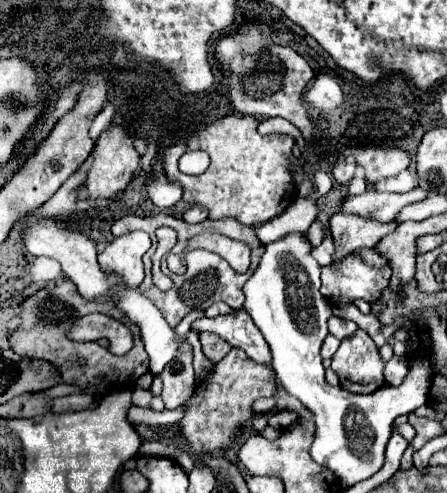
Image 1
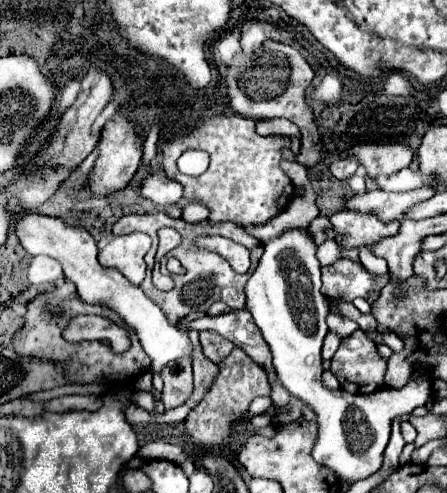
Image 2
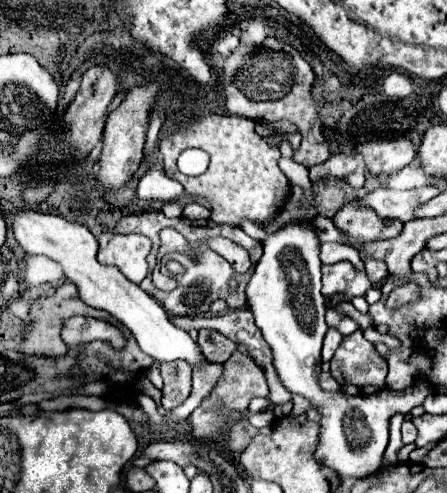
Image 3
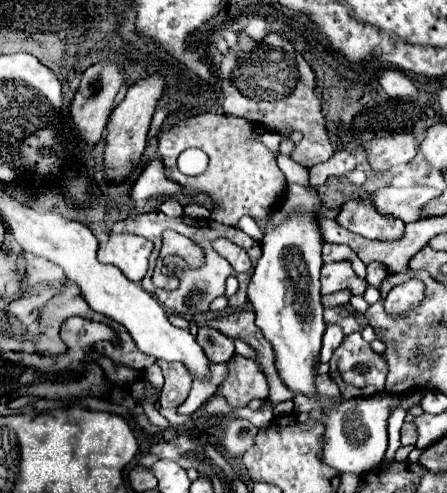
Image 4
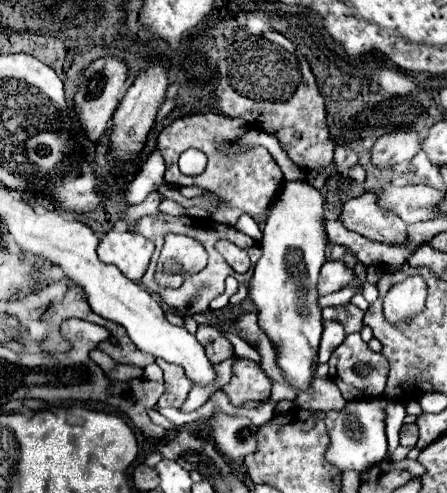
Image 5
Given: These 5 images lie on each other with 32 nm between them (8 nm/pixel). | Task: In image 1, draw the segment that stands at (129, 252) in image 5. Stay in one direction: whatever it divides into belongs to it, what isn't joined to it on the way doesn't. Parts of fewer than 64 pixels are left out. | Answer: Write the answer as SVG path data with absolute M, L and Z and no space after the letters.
M132 232L114 238L106 250L98 256L100 268L106 274L118 274L124 288L138 288L144 280L142 254L150 248L150 238L146 232Z

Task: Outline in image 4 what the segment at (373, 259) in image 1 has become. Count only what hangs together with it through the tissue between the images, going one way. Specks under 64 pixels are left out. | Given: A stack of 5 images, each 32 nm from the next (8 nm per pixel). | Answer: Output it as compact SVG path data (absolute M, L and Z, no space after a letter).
M373 262L366 266L366 280L367 282L376 287L379 288L382 280L385 278L385 276L388 274L387 268L382 263Z

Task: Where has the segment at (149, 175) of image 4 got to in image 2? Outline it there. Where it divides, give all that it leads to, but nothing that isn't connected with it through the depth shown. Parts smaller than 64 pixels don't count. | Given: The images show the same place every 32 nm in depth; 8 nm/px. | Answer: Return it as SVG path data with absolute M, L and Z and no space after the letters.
M152 174L148 176L144 182L142 182L142 196L152 200L154 204L158 206L172 206L176 204L180 198L182 198L182 188L178 182L172 182L168 178L160 178L158 174Z

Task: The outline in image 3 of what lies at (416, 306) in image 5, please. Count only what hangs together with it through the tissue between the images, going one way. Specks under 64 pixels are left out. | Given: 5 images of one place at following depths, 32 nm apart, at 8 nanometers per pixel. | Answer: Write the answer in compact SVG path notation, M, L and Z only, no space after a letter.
M410 282L410 284L404 284L404 286L398 286L398 288L394 288L386 304L388 304L390 308L400 308L400 306L408 304L410 300L414 300L416 296L418 296L418 286Z

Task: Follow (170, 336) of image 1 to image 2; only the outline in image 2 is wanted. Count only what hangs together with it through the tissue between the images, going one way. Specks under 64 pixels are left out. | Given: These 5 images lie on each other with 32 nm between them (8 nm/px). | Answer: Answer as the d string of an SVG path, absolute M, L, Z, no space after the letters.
M30 212L28 216L24 216L18 222L16 234L28 254L32 254L32 256L42 254L42 256L50 256L50 258L58 260L64 268L64 276L76 284L82 300L86 300L90 304L110 306L126 320L126 324L130 324L136 330L144 352L152 360L152 366L150 366L152 372L160 372L168 362L172 362L180 356L192 356L192 344L190 344L186 332L180 332L176 326L172 326L166 320L164 312L138 286L128 284L120 272L100 266L100 262L96 260L96 254L98 254L96 242L84 228L68 226L60 218L40 216L40 214Z

